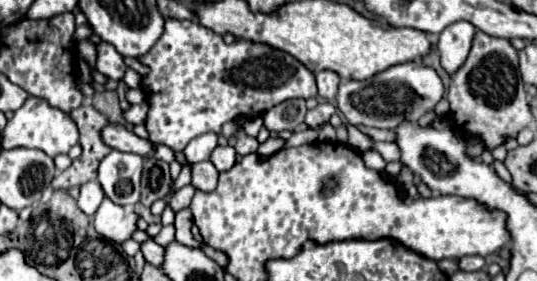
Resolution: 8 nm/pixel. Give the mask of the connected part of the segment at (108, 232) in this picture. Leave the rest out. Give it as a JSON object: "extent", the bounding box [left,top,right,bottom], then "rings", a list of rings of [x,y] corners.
{"extent":[95,198,139,242],"rings":[[[105,198],[95,214],[95,228],[103,238],[109,238],[113,242],[125,242],[133,236],[137,230],[139,216],[131,210],[125,210],[119,204],[113,204],[109,198]]]}

